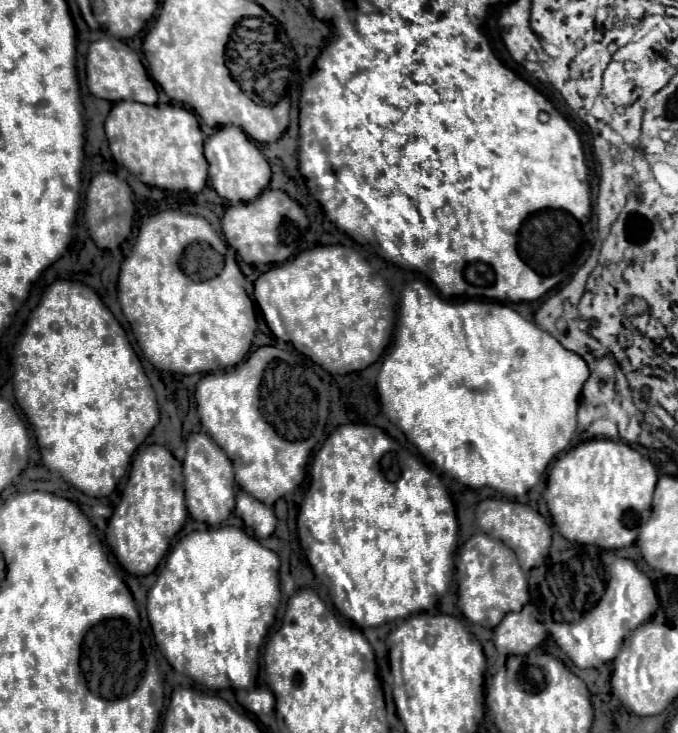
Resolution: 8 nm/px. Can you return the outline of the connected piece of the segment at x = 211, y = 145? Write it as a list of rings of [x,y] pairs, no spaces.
[[[223,126],[205,140],[205,158],[209,162],[209,180],[215,192],[229,202],[247,202],[259,196],[271,180],[271,168],[259,148],[243,134],[241,128]]]

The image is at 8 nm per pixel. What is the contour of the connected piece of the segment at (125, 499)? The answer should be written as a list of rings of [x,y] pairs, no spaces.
[[[159,444],[139,448],[131,464],[127,488],[122,492],[106,530],[107,542],[117,560],[129,574],[151,574],[167,554],[173,536],[183,528],[185,520],[187,508],[183,498],[181,462]]]

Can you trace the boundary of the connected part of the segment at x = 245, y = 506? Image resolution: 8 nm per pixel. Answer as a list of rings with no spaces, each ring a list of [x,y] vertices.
[[[237,490],[237,506],[235,506],[235,514],[239,518],[243,518],[245,526],[251,528],[255,532],[257,538],[267,538],[273,534],[277,518],[271,506],[255,500],[251,494]]]

